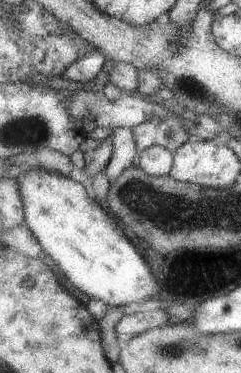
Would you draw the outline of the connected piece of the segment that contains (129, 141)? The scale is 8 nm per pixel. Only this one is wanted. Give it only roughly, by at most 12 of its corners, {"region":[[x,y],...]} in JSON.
{"region":[[116,127],[110,136],[113,157],[106,176],[112,185],[131,167],[136,140],[130,128]]}

